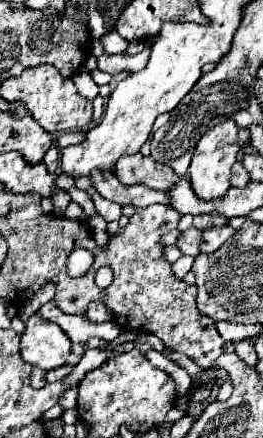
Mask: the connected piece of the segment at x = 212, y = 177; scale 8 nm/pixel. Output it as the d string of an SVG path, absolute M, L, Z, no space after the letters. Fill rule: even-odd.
M227 119L225 123L219 123L213 129L209 129L199 139L193 159L191 159L191 165L189 165L189 181L199 199L203 199L203 201L221 199L227 193L227 189L231 187L231 183L229 183L231 165L237 161L237 151L239 151L237 131L239 131L239 127L235 125L235 121Z

